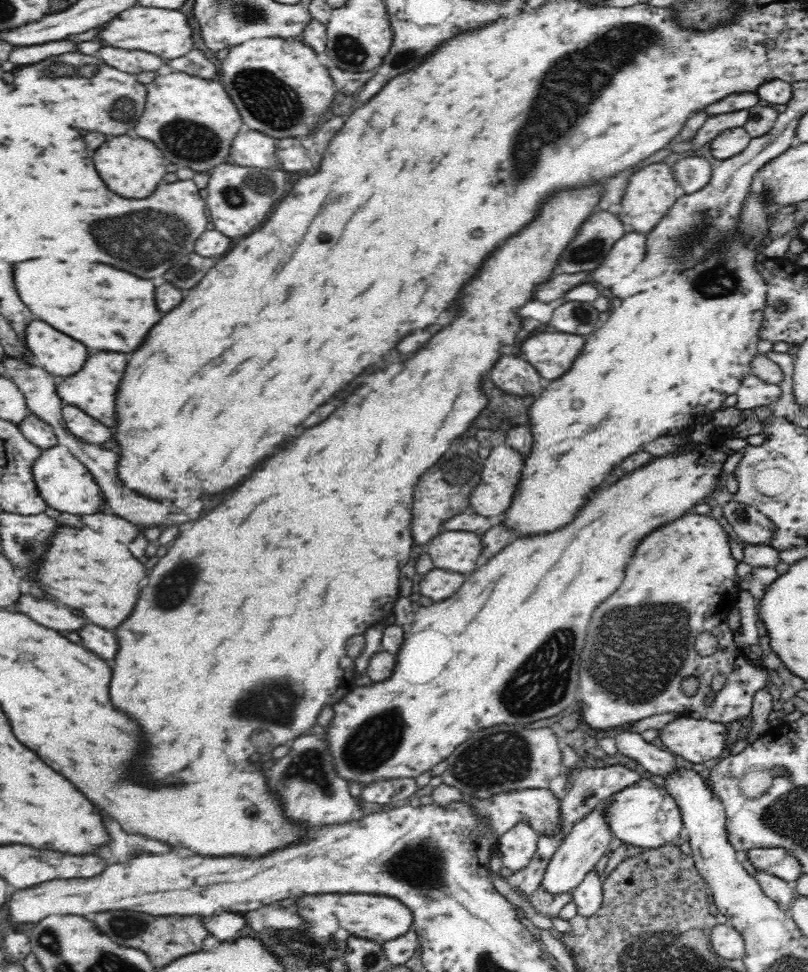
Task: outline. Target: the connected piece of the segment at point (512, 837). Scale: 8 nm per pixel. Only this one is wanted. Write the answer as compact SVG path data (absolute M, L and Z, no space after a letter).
M518 821L499 836L498 850L502 854L502 864L516 872L523 869L537 851L540 835L530 822Z

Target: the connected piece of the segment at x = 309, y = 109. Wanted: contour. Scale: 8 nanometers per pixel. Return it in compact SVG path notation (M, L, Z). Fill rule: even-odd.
M262 37L231 47L229 52L228 58L224 58L219 65L219 74L222 76L220 80L224 86L228 86L228 94L232 94L244 124L277 139L306 136L308 140L310 130L316 128L318 120L326 114L336 94L330 70L318 60L317 52L302 41L282 37Z

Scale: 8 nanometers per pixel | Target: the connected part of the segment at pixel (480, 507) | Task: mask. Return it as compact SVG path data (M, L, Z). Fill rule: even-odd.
M494 446L490 456L484 462L482 484L476 494L472 494L470 510L484 516L500 516L504 514L518 492L518 484L522 482L522 470L526 464L526 456L520 454L512 446Z

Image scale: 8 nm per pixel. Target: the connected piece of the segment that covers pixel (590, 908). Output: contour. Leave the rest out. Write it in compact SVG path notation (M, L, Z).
M592 869L578 886L569 890L578 906L578 914L590 916L600 908L603 901L602 886L600 874Z

